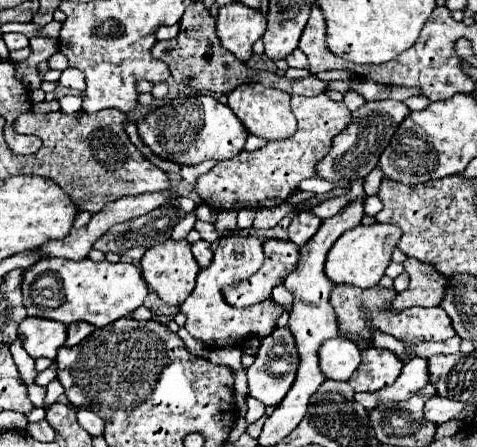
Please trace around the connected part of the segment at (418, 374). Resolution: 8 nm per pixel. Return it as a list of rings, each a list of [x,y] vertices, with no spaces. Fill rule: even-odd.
[[[415,357],[415,359],[411,359],[409,363],[403,365],[403,371],[401,371],[401,375],[397,377],[397,381],[393,385],[372,393],[355,393],[354,399],[357,403],[361,403],[363,407],[367,407],[371,411],[379,403],[399,403],[399,401],[405,401],[411,395],[415,395],[427,383],[429,383],[427,361],[421,359],[421,357]]]

